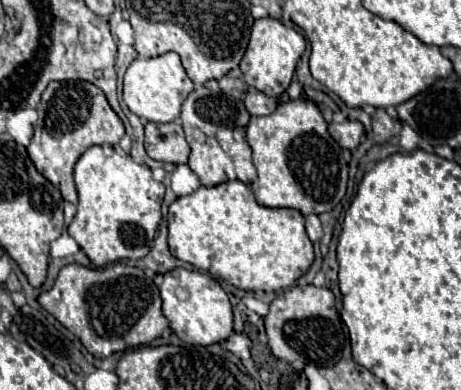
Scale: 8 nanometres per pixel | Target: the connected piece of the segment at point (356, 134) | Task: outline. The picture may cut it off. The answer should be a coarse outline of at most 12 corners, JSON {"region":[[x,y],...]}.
{"region":[[357,120],[331,122],[333,140],[347,150],[361,144],[365,134]]}

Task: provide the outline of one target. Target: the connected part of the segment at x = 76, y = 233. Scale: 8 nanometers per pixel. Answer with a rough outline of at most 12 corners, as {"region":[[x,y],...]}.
{"region":[[91,146],[67,228],[95,266],[147,256],[165,186]]}

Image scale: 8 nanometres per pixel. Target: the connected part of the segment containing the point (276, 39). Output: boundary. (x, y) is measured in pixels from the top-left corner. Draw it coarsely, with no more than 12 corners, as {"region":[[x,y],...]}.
{"region":[[275,18],[255,20],[243,80],[287,92],[305,38]]}

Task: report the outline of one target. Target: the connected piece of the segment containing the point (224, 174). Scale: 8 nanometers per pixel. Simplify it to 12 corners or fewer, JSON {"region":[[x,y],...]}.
{"region":[[197,86],[181,106],[203,186],[257,170],[239,94]]}

